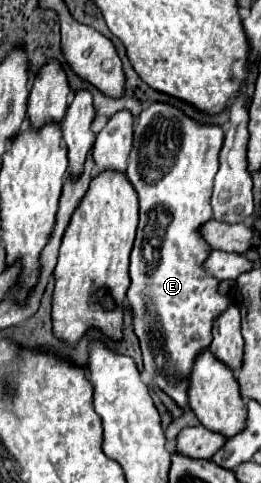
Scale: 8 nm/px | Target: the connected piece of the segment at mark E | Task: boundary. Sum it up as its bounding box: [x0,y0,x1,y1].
[127,102,231,408]

